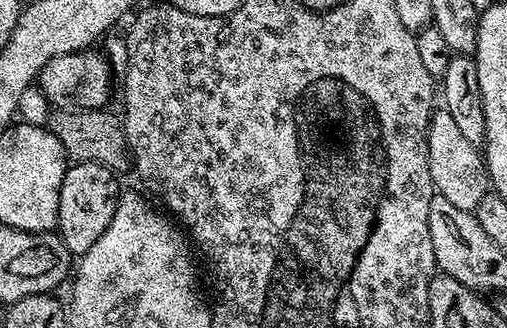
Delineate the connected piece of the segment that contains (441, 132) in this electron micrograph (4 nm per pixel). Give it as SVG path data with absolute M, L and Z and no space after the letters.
M438 110L431 115L428 138L428 166L437 195L448 198L452 206L465 212L477 213L480 202L488 195L490 178L484 163L479 145L468 142L464 133L459 130L452 114Z

